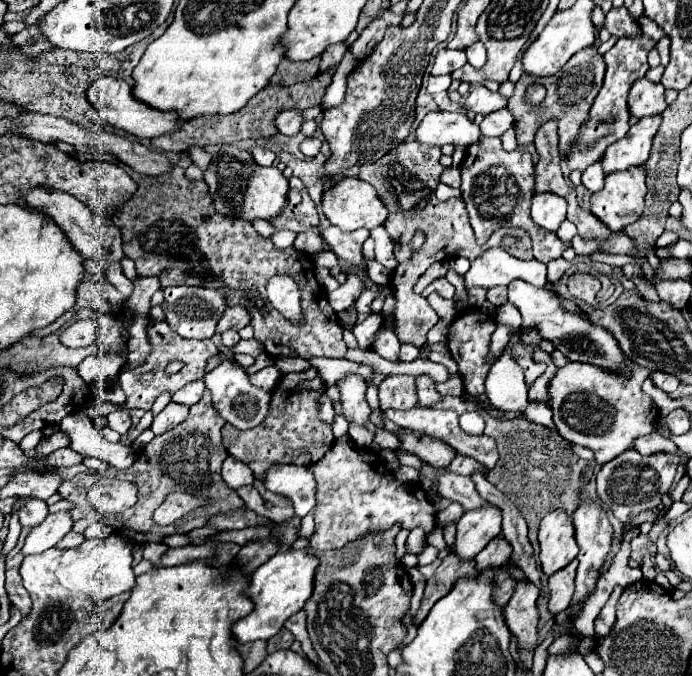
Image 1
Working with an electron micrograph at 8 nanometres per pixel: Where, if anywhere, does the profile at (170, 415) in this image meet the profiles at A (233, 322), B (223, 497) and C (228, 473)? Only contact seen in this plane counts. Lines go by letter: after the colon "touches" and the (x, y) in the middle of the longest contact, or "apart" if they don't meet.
A: apart
B: touches (176, 425)
C: apart

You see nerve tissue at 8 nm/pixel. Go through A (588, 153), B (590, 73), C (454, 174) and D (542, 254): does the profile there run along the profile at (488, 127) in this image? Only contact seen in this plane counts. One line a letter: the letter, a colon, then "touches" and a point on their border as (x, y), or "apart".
A: apart
B: touches (511, 113)
C: apart
D: touches (490, 136)

